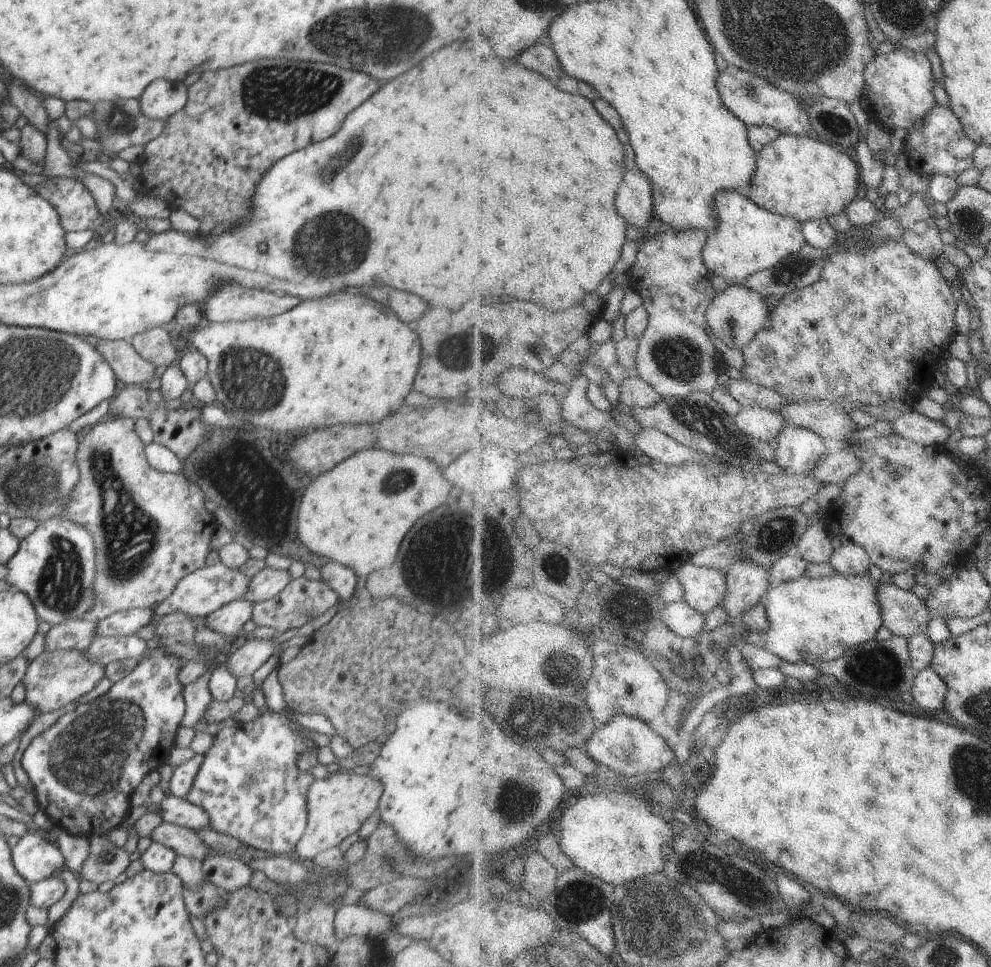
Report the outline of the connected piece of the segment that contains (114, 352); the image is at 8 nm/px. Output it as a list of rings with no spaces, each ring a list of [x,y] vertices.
[[[99,340],[96,352],[103,354],[104,360],[112,367],[120,385],[148,385],[160,370],[137,355],[129,340]]]

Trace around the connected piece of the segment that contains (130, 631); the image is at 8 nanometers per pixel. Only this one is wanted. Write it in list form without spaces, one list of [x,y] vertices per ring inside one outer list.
[[[134,608],[132,610],[117,612],[104,620],[98,621],[96,634],[100,636],[136,635],[136,632],[148,626],[156,614],[154,608]]]

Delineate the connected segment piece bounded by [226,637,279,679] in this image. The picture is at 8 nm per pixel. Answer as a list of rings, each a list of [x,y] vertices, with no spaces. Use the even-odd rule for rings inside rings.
[[[250,637],[247,643],[237,651],[226,657],[226,668],[232,676],[242,678],[254,674],[260,666],[263,666],[276,652],[279,638],[253,638]]]

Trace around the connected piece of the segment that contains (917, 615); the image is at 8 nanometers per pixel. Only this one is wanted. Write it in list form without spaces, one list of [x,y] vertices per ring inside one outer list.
[[[885,580],[882,583],[880,596],[883,601],[886,626],[894,635],[912,640],[916,634],[920,634],[920,627],[926,628],[933,619],[925,600],[912,591],[904,590],[896,581]]]

